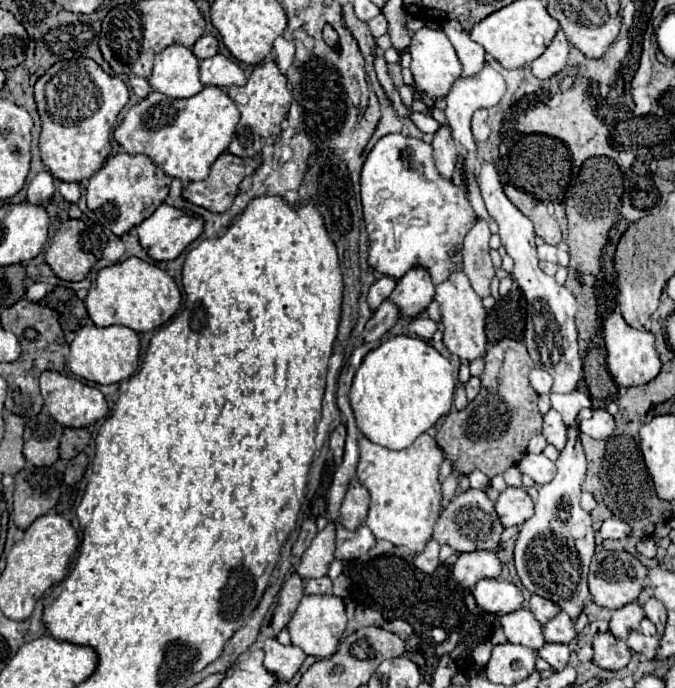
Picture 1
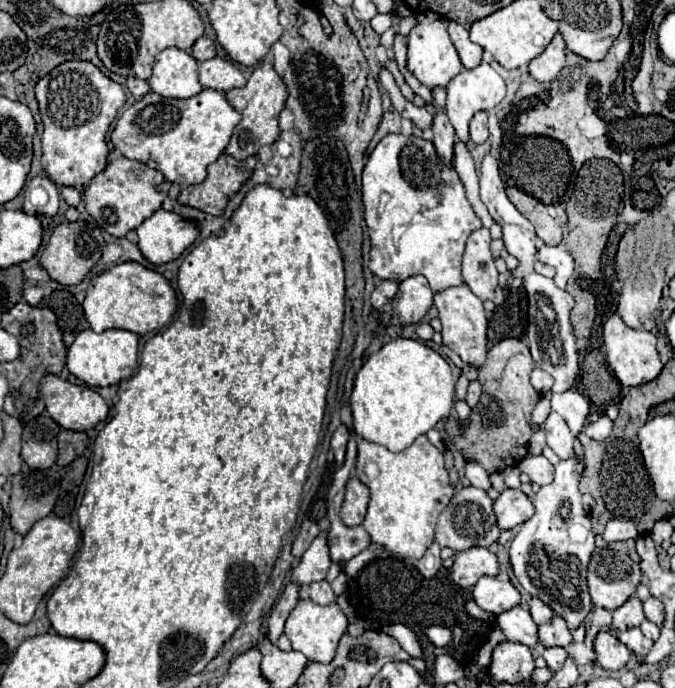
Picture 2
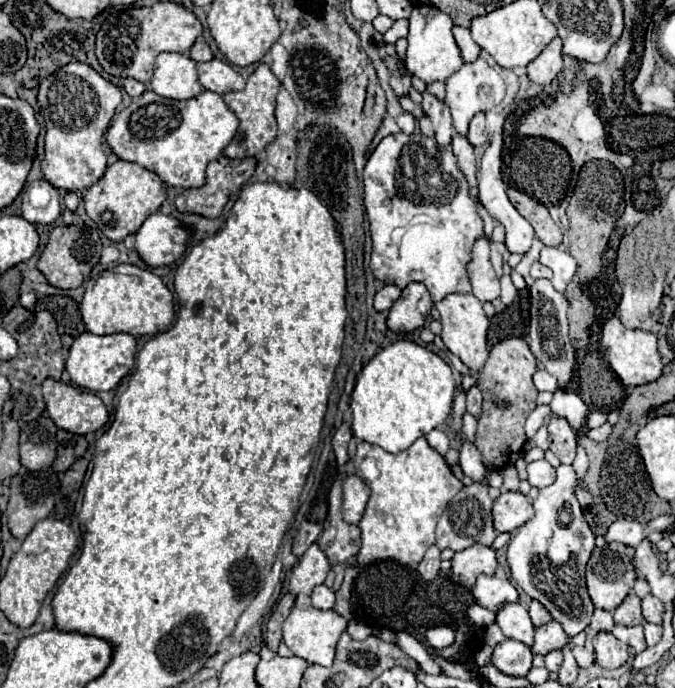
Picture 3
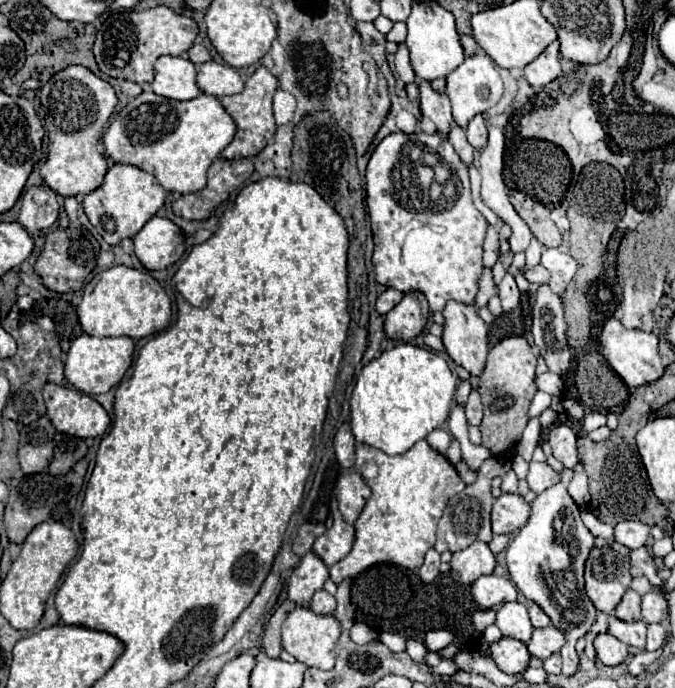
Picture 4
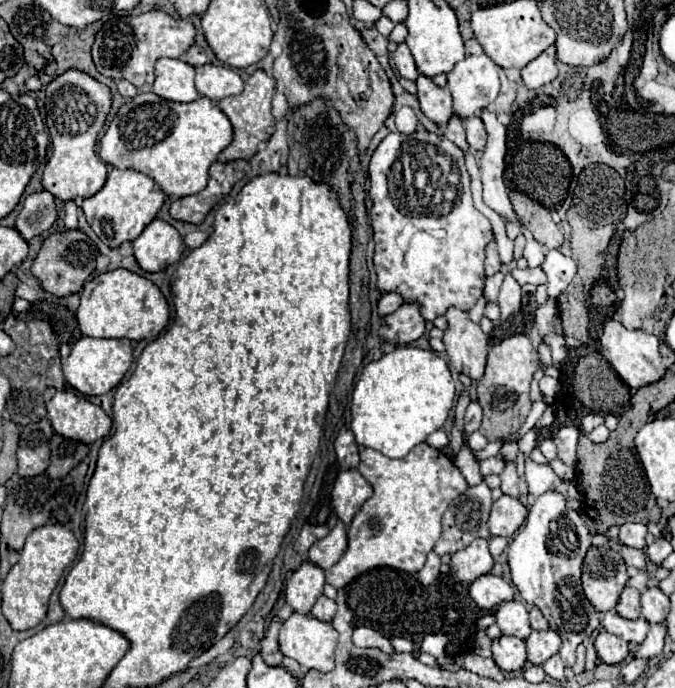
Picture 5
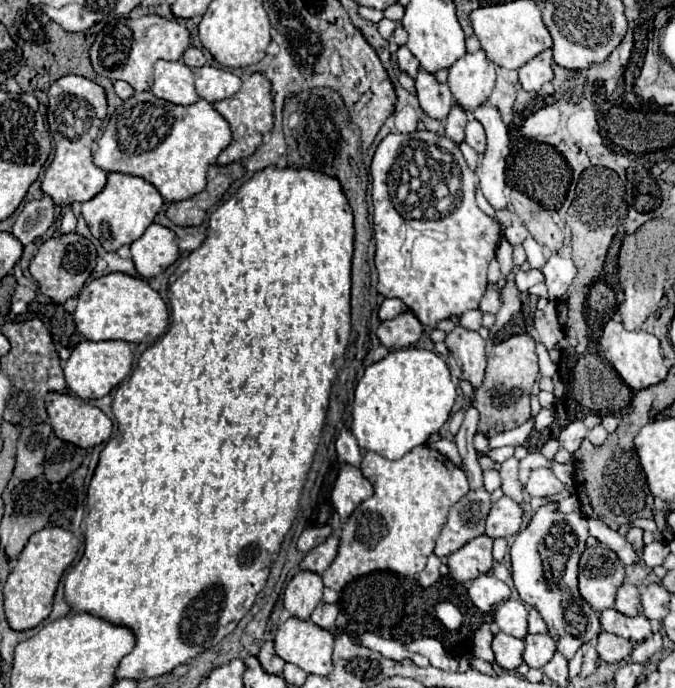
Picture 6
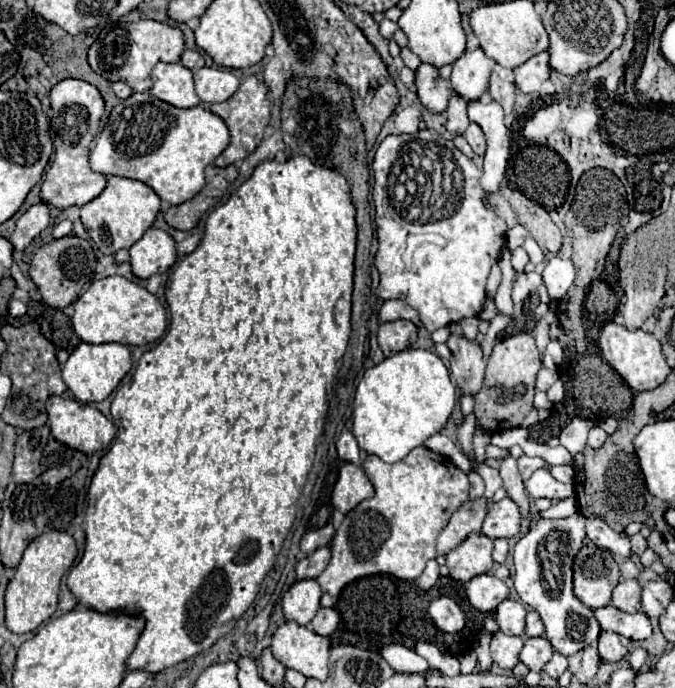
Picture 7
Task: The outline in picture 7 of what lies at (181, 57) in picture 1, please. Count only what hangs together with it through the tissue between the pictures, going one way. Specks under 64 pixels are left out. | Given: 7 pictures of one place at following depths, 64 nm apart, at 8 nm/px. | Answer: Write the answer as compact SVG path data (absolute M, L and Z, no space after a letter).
M158 62L152 70L152 82L154 86L150 92L162 102L168 102L176 108L192 108L200 104L192 82L192 72L180 62Z

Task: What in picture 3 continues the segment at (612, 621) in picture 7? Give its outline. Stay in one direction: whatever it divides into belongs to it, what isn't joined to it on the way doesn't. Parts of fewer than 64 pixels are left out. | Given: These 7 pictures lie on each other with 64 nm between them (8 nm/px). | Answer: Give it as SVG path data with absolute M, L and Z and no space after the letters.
M614 626L612 634L628 644L630 648L634 648L634 652L642 652L646 650L646 640L644 640L644 632L642 632L642 626Z

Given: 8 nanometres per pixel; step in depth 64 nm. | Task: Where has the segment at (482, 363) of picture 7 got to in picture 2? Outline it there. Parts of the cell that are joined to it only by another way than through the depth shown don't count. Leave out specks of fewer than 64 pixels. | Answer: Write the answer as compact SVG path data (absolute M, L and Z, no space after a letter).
M462 284L462 286L452 286L436 292L434 304L440 312L444 346L456 352L462 358L462 362L470 366L482 366L482 362L486 360L486 328L488 328L482 300L466 284Z

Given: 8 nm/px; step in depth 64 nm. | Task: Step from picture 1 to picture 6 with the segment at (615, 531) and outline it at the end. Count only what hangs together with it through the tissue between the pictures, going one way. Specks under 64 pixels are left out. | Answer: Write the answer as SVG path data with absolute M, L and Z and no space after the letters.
M628 528L628 532L624 534L626 536L626 540L634 546L634 550L636 552L642 552L642 548L644 548L644 542L642 542L642 528Z

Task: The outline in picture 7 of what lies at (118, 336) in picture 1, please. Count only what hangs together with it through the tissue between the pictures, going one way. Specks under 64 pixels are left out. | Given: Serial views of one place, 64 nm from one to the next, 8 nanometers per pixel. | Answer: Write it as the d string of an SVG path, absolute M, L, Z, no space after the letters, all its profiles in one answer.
M82 342L70 354L68 362L62 366L62 376L64 376L68 390L80 402L88 404L88 402L100 402L100 400L108 398L130 368L132 368L132 356L130 356L130 350L126 344L118 344L118 342L86 344L86 342Z

